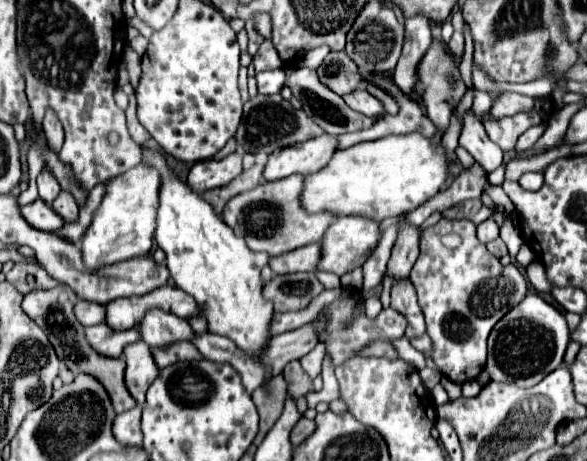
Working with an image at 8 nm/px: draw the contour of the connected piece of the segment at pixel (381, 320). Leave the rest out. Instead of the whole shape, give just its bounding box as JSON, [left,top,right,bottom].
[320,292,406,366]

